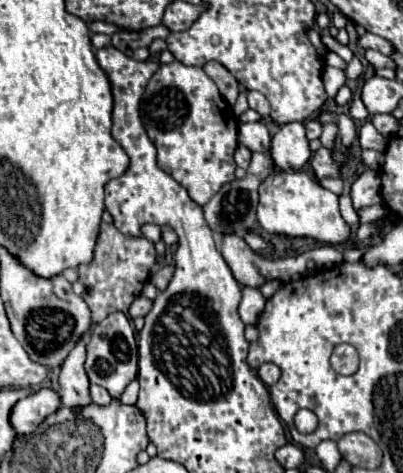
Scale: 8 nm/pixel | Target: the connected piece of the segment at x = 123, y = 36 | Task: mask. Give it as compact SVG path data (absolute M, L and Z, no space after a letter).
M164 25L152 27L152 29L144 29L139 32L121 31L112 37L112 45L125 52L128 48L134 50L140 47L148 47L148 43L158 39L158 37L160 39L168 37L168 29Z

